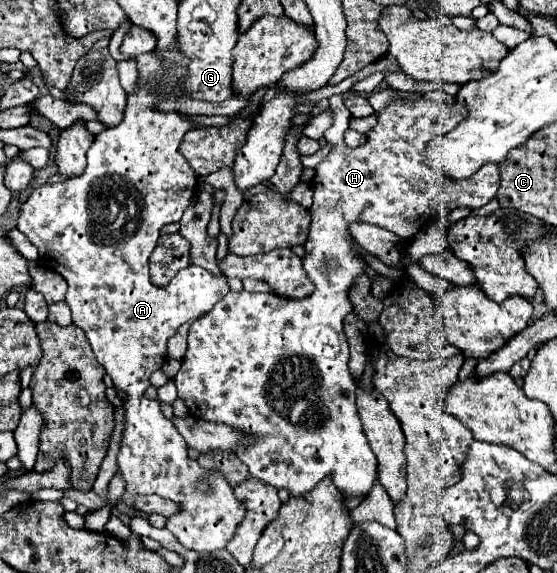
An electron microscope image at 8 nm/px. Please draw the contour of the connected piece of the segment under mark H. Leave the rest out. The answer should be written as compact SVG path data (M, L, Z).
M334 94L330 98L330 110L332 110L332 126L326 130L324 138L330 142L332 150L330 154L326 156L326 160L322 161L315 168L315 176L312 180L312 189L314 196L314 204L310 208L310 214L312 214L312 228L310 228L310 236L308 236L308 242L304 244L306 248L306 256L304 256L304 268L310 276L310 280L316 284L316 290L314 294L310 294L308 298L302 298L302 300L289 300L278 296L278 294L262 294L262 292L228 292L206 316L202 316L200 320L194 320L194 324L190 326L190 332L188 332L188 352L182 360L182 368L180 372L176 374L176 388L178 388L178 398L186 402L188 406L188 412L200 420L210 420L210 422L222 422L242 434L252 434L254 436L254 442L250 446L240 446L240 450L236 450L236 456L248 466L250 474L258 480L264 480L266 484L272 484L274 488L286 488L292 496L300 496L308 490L312 490L324 476L332 476L334 484L338 486L338 490L342 490L346 496L366 496L370 490L372 490L372 484L374 484L374 478L376 478L376 456L374 452L370 450L370 444L366 440L366 434L362 432L362 422L358 418L358 410L356 410L356 382L352 380L350 372L348 372L348 360L350 360L350 352L348 352L348 342L346 342L346 336L344 336L344 330L342 330L342 322L344 322L344 316L348 312L352 312L352 304L350 304L350 298L348 298L348 290L354 286L354 280L356 276L360 276L364 272L364 260L360 256L360 252L356 250L354 246L354 240L348 232L348 224L352 220L364 220L368 224L376 224L380 228L386 228L386 230L400 230L400 226L404 224L406 220L406 240L414 238L420 228L424 228L430 218L432 218L432 202L434 202L434 216L442 216L442 214L448 214L448 210L454 210L454 208L480 208L484 204L488 204L494 196L496 196L496 190L500 186L500 168L498 164L494 162L488 162L484 164L482 168L478 168L470 178L466 180L446 180L444 174L440 174L438 170L432 170L428 164L426 164L426 158L424 158L424 152L426 152L426 146L428 142L432 142L434 138L438 136L444 136L448 134L450 130L454 130L466 116L468 116L468 110L460 104L460 102L452 102L452 104L446 104L442 100L426 100L426 98L416 98L416 100L390 100L380 112L378 112L378 124L366 134L368 136L368 142L364 146L358 146L358 148L348 148L344 144L344 132L348 130L348 122L350 122L350 114L348 114L348 108L344 106L344 100L346 96L344 94Z

